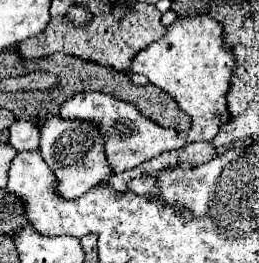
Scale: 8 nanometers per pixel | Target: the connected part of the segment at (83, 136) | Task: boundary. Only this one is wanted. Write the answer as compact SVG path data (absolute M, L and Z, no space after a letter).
M50 117L40 129L40 153L56 177L56 191L64 199L78 199L98 183L104 183L112 171L104 155L104 141L96 127L86 121L68 121L62 117Z

